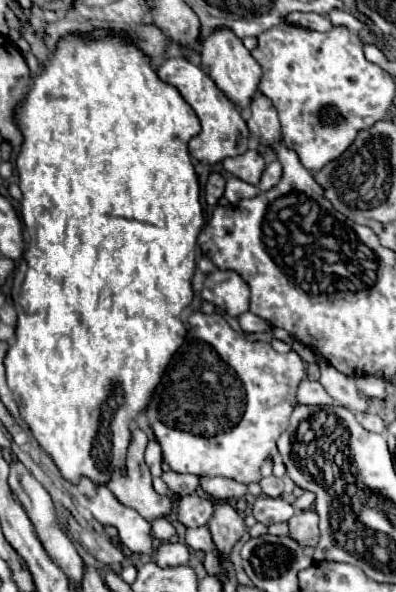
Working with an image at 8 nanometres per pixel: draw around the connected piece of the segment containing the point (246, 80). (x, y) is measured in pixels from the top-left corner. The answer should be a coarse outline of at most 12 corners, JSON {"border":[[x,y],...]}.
{"border":[[229,28],[201,44],[201,66],[237,106],[261,80],[259,62]]}

